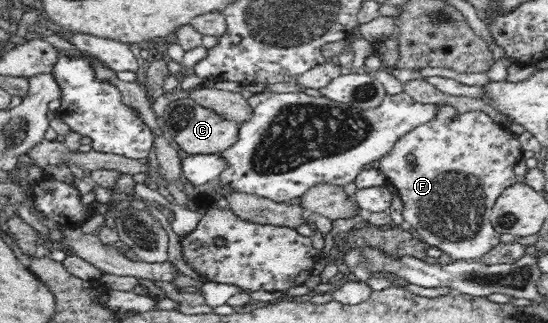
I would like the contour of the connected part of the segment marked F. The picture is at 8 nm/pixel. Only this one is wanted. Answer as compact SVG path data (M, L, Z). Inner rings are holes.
M446 104L432 122L426 122L407 136L402 136L392 152L379 161L379 170L396 189L403 202L403 222L413 228L418 238L428 246L446 252L454 260L474 260L500 247L499 234L490 226L491 207L506 188L517 184L514 166L521 160L523 152L517 135L502 129L485 113L458 113ZM408 154L414 156L411 162L408 161Z

